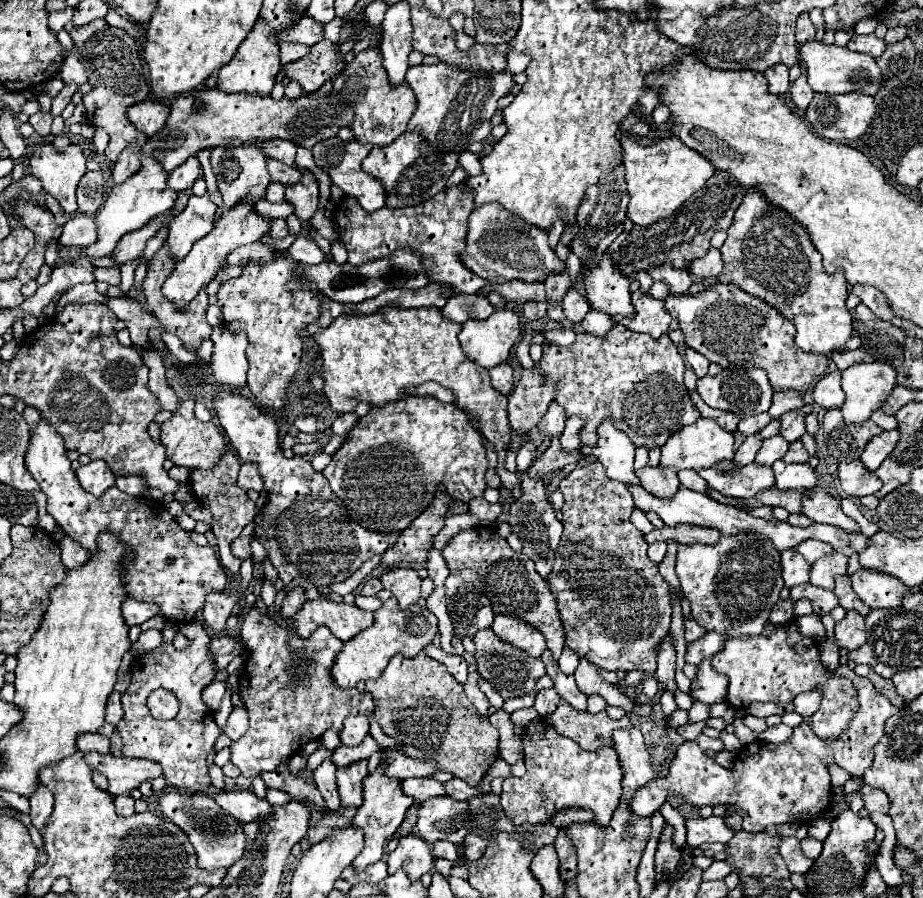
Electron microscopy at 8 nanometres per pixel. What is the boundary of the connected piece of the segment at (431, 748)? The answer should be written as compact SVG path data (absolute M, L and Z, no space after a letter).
M423 650L413 656L405 658L401 654L393 656L387 664L385 672L377 680L367 680L367 692L375 700L373 716L381 724L387 736L393 736L405 746L405 754L411 758L421 760L435 760L441 770L451 772L455 778L465 780L469 786L477 786L485 776L487 768L497 760L497 746L499 746L499 732L491 726L489 718L481 716L477 708L469 702L463 692L463 684L459 684L437 660L429 658Z

